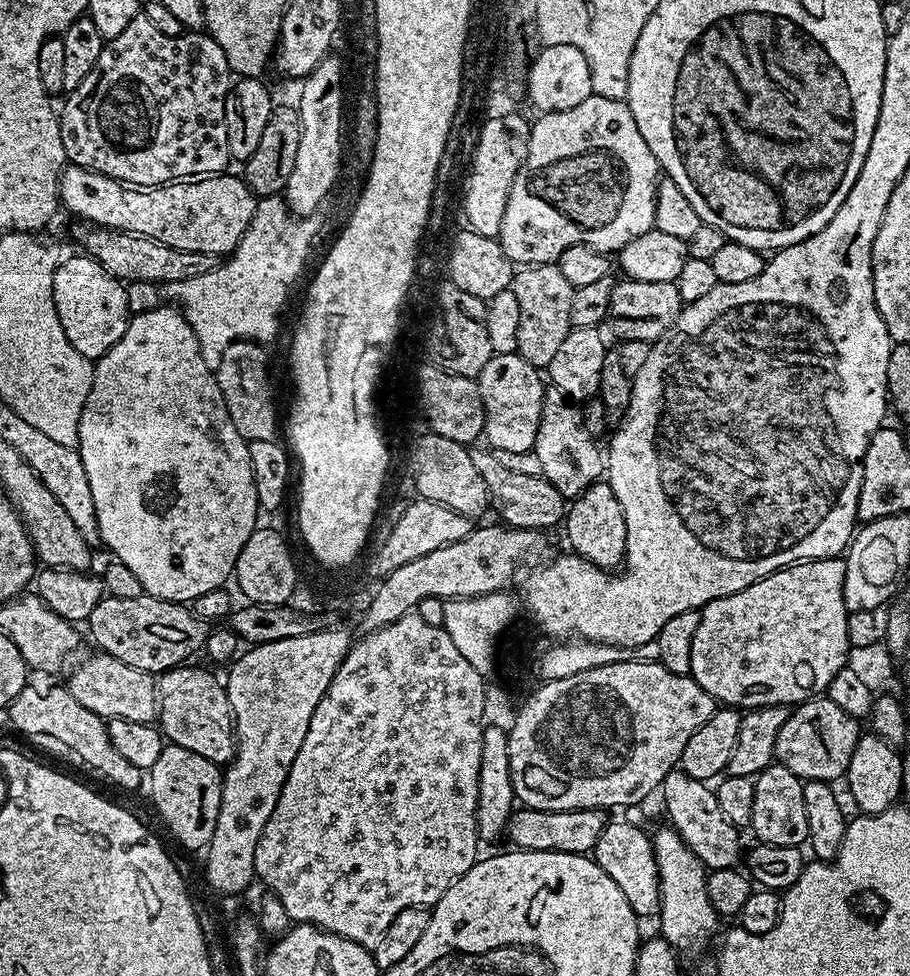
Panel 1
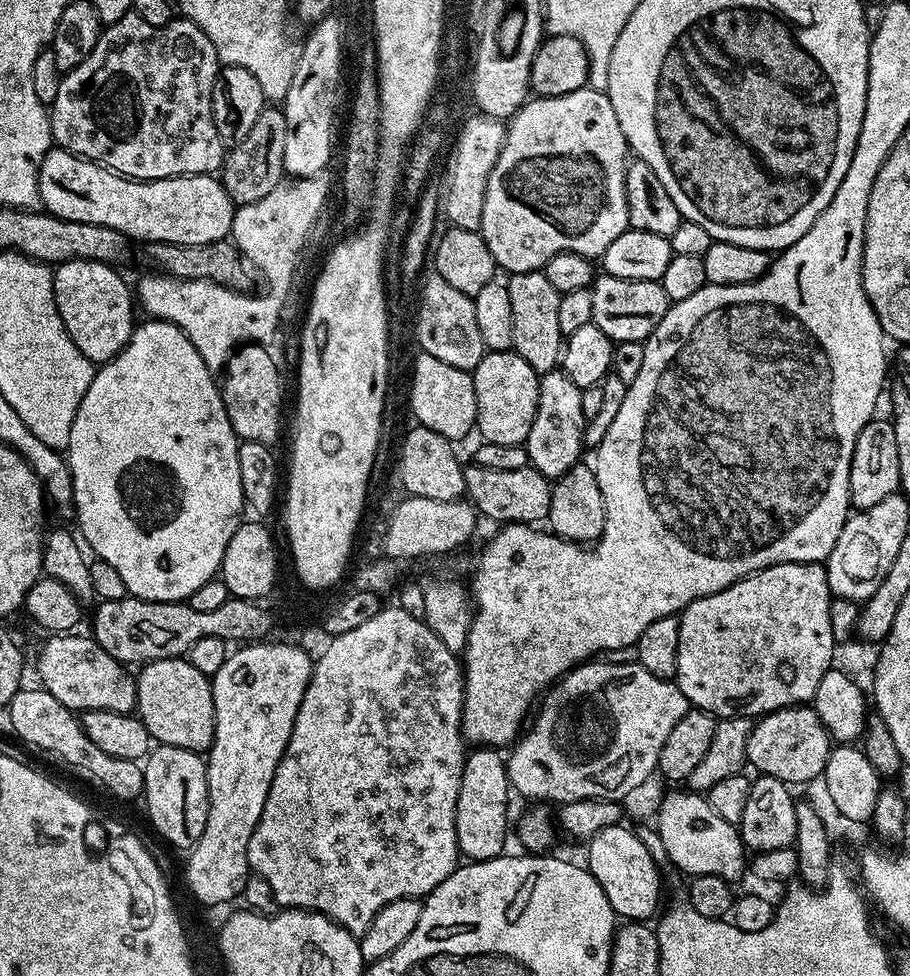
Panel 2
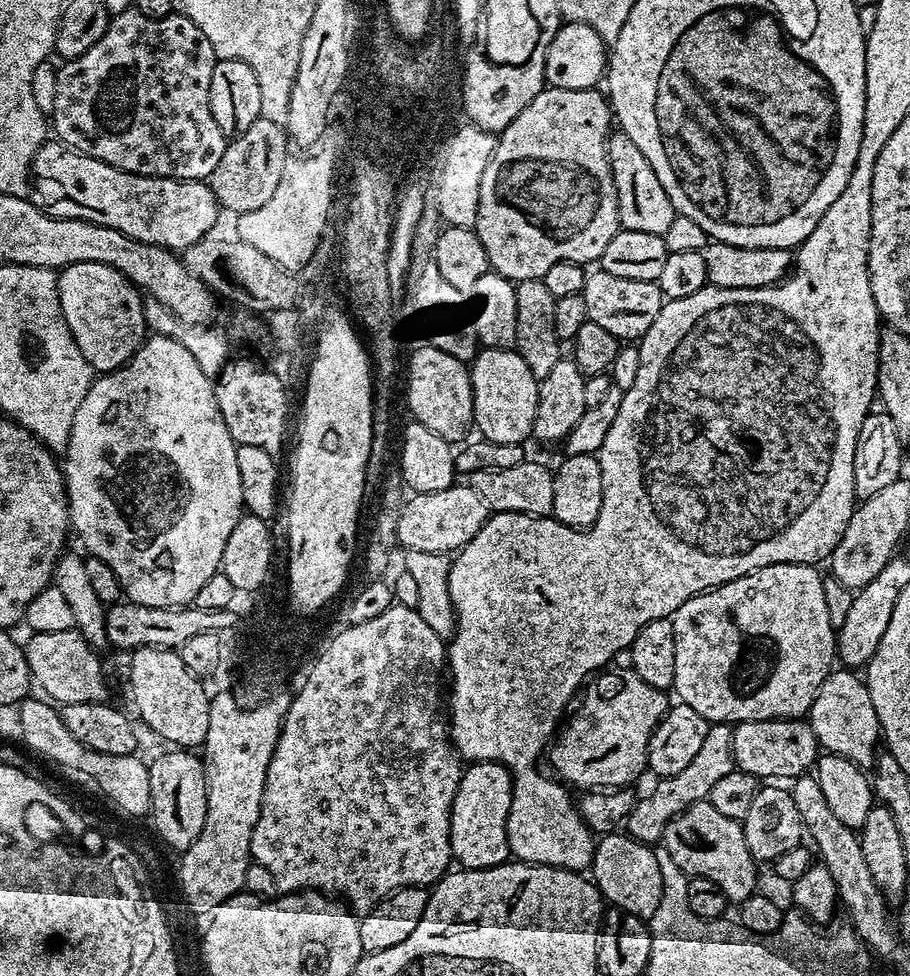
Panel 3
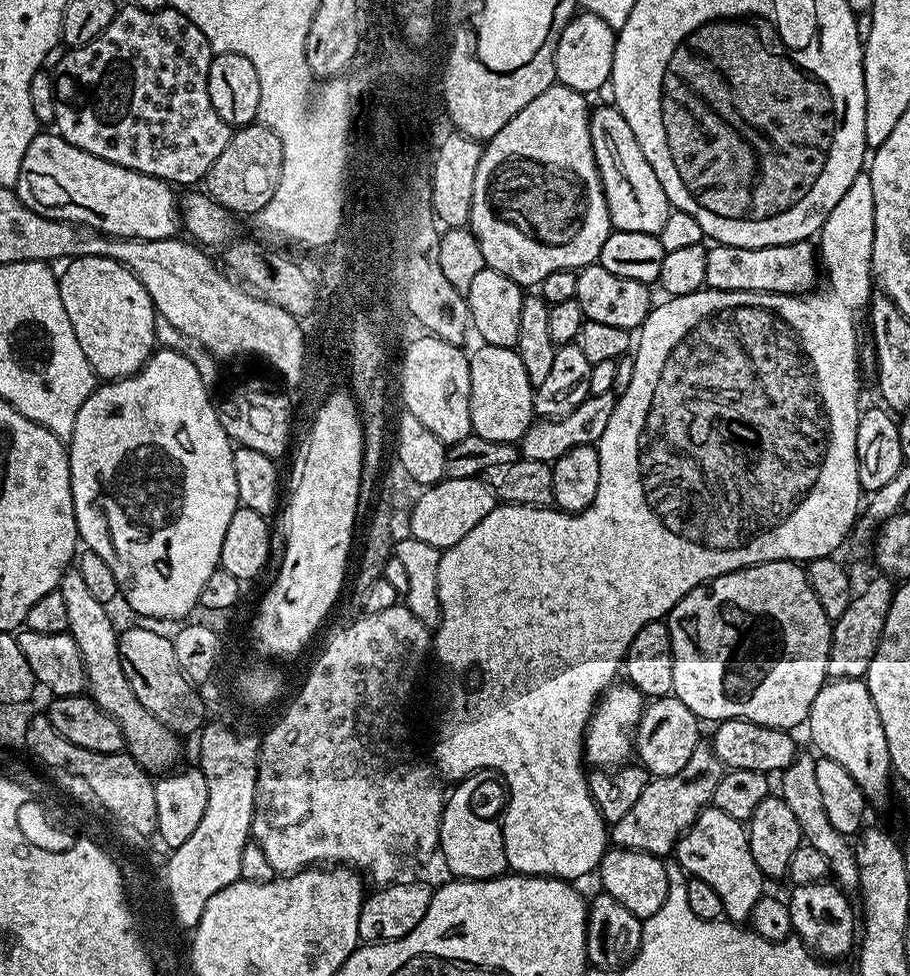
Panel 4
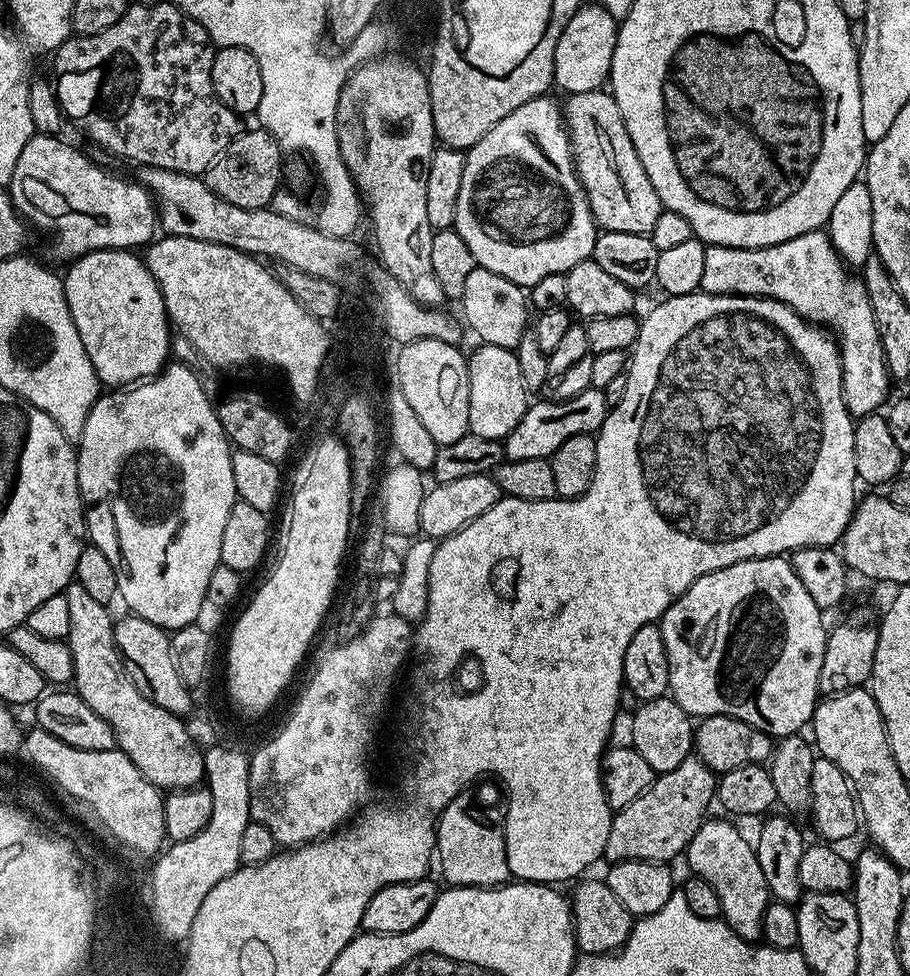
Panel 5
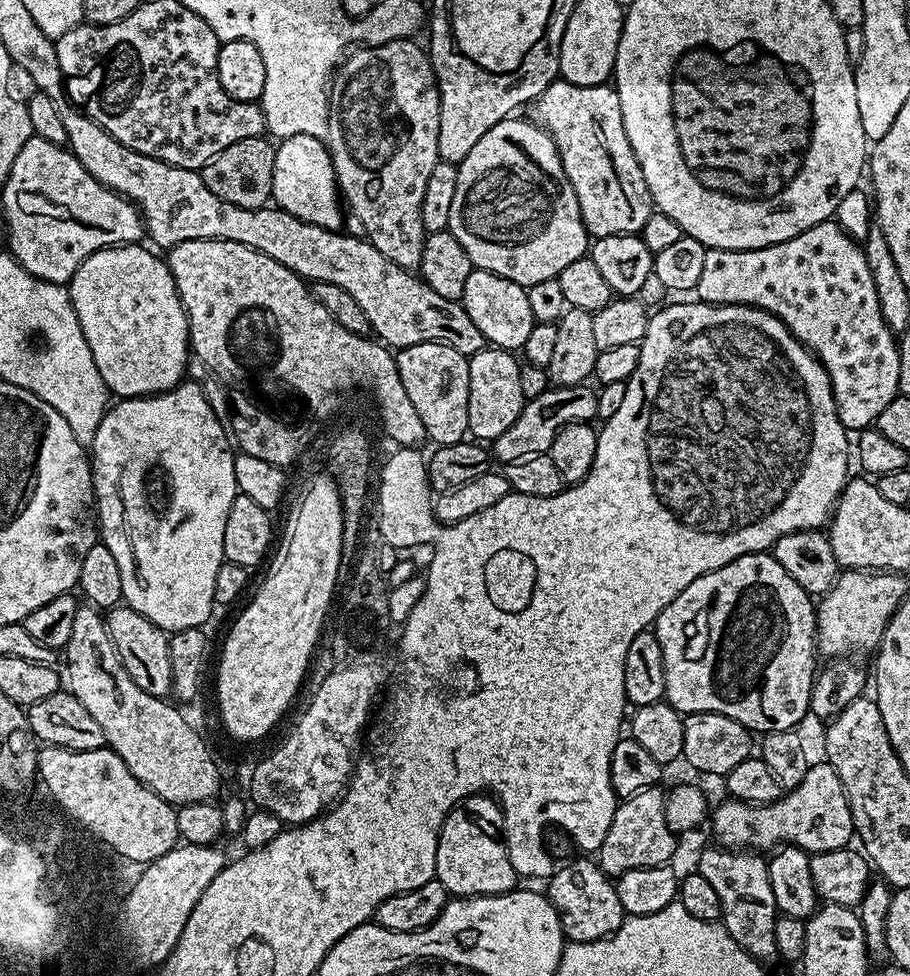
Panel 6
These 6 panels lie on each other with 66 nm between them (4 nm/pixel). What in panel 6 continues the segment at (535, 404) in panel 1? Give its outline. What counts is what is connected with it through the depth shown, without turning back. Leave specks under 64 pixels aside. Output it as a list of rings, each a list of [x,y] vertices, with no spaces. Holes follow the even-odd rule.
[[[486,346],[478,354],[468,357],[468,369],[470,370],[470,402],[468,403],[468,430],[477,441],[495,442],[506,430],[510,430],[526,403],[522,394],[522,385],[518,383],[520,377],[521,361],[515,360],[511,351],[503,348]]]

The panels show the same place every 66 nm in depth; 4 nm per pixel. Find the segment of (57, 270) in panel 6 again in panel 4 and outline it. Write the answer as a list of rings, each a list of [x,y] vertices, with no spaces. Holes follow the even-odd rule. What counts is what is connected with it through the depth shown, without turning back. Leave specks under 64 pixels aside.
[[[52,130],[37,131],[30,146],[26,146],[26,158],[22,158],[22,170],[18,170],[14,191],[21,202],[30,210],[34,210],[34,214],[51,220],[65,220],[68,224],[83,226],[105,236],[125,236],[128,240],[130,238],[147,240],[173,238],[177,235],[178,225],[181,223],[178,196],[172,193],[175,192],[174,188],[168,181],[135,172],[126,166],[118,166],[114,162],[106,162],[66,142]]]

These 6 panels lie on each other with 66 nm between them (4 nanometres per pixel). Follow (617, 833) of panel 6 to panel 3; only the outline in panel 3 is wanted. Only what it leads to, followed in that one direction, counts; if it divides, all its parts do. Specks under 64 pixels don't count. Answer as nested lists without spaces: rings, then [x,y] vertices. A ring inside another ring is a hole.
[[[716,722],[711,725],[706,734],[706,742],[702,742],[702,750],[694,757],[694,762],[682,770],[682,774],[666,776],[655,781],[656,789],[649,796],[641,795],[636,807],[632,809],[626,821],[627,835],[652,846],[663,841],[666,826],[678,814],[682,814],[692,804],[708,799],[710,789],[716,785],[718,778],[726,778],[734,770],[732,760],[733,725],[728,722]]]

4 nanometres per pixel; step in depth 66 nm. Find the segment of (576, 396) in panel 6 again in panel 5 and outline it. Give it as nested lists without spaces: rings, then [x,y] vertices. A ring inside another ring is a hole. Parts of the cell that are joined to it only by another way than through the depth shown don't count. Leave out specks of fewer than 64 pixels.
[[[587,388],[568,400],[541,401],[531,403],[518,426],[504,437],[502,443],[507,459],[512,461],[526,461],[531,458],[549,459],[554,450],[558,450],[558,447],[574,434],[593,435],[598,432],[610,411],[610,405],[606,402],[603,389],[600,388]]]

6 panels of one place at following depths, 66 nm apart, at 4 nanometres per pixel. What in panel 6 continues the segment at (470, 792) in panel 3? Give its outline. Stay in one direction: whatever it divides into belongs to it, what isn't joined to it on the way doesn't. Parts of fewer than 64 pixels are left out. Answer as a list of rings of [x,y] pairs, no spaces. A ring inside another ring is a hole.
[[[488,794],[467,796],[450,810],[440,828],[440,837],[436,843],[436,879],[446,886],[449,897],[467,898],[470,896],[501,896],[517,887],[518,877],[514,866],[510,866],[510,854],[504,844],[502,828],[504,812],[495,799]]]

